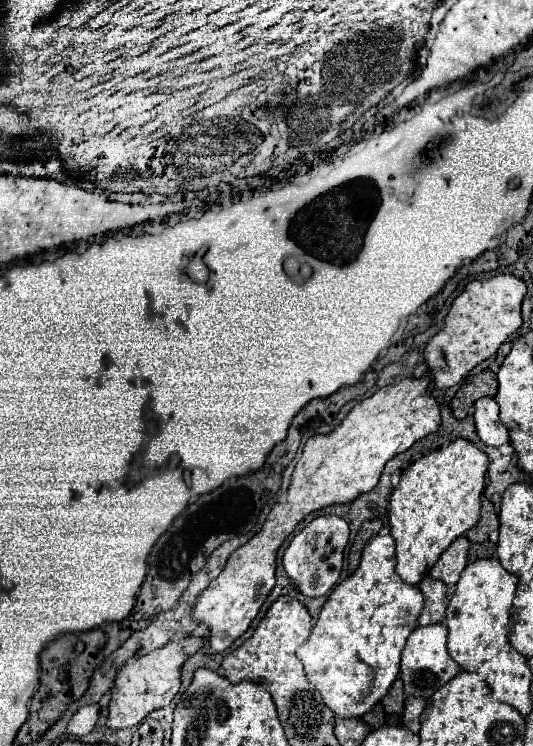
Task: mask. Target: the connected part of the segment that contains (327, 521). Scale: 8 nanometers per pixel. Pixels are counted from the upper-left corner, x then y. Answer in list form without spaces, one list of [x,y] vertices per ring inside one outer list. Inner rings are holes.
[[[321,514],[313,518],[299,534],[293,536],[283,554],[283,568],[287,572],[287,578],[305,596],[325,596],[339,580],[347,540],[349,540],[349,524],[341,516]]]

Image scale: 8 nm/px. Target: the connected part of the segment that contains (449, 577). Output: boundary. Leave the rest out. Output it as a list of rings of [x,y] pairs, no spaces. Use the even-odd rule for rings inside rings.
[[[461,536],[457,538],[443,554],[441,558],[437,560],[437,564],[431,568],[431,576],[441,580],[441,582],[447,582],[447,584],[457,584],[459,582],[459,576],[463,572],[463,568],[467,566],[467,550],[469,550],[471,542]]]

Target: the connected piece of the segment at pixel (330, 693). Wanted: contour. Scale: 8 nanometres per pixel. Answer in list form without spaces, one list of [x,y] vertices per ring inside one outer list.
[[[389,534],[373,536],[363,548],[359,568],[333,588],[317,618],[317,624],[313,626],[311,636],[297,648],[297,656],[305,666],[307,680],[321,692],[323,702],[335,712],[335,716],[363,716],[387,694],[389,686],[399,676],[399,662],[405,640],[417,628],[417,618],[423,610],[423,604],[425,600],[419,588],[405,584],[395,574],[395,540]]]

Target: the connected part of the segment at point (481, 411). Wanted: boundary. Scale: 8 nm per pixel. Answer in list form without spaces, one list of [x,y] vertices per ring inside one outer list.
[[[479,398],[475,402],[475,426],[485,446],[501,446],[509,442],[509,432],[499,422],[499,406],[493,398]]]

